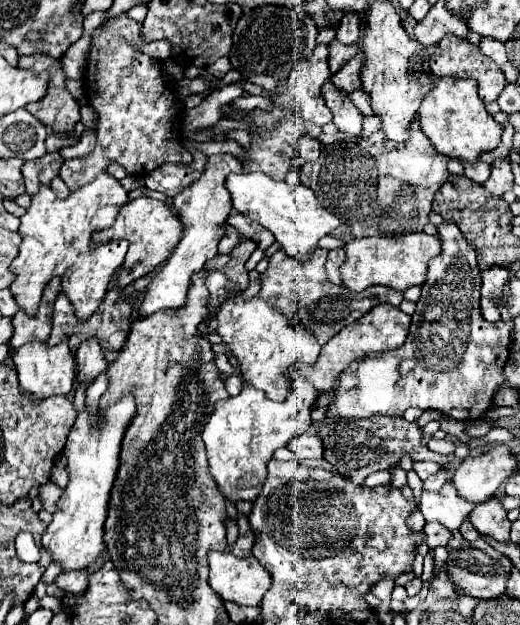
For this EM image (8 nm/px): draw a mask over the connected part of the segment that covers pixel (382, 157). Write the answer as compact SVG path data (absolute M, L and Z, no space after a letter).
M417 116L409 122L409 140L405 144L393 144L387 138L377 140L377 136L371 136L367 140L359 140L357 148L355 148L355 142L339 142L339 144L333 144L329 152L333 152L333 164L331 164L331 154L327 158L329 164L327 166L323 164L323 150L321 150L321 156L313 162L303 164L299 174L301 174L301 182L315 192L321 206L329 208L329 212L341 218L343 226L333 230L331 236L341 238L345 242L351 242L355 238L365 238L365 236L405 234L405 232L423 230L431 212L433 196L451 176L447 170L449 158L441 156L441 152L437 152L429 144L427 136L419 130Z

